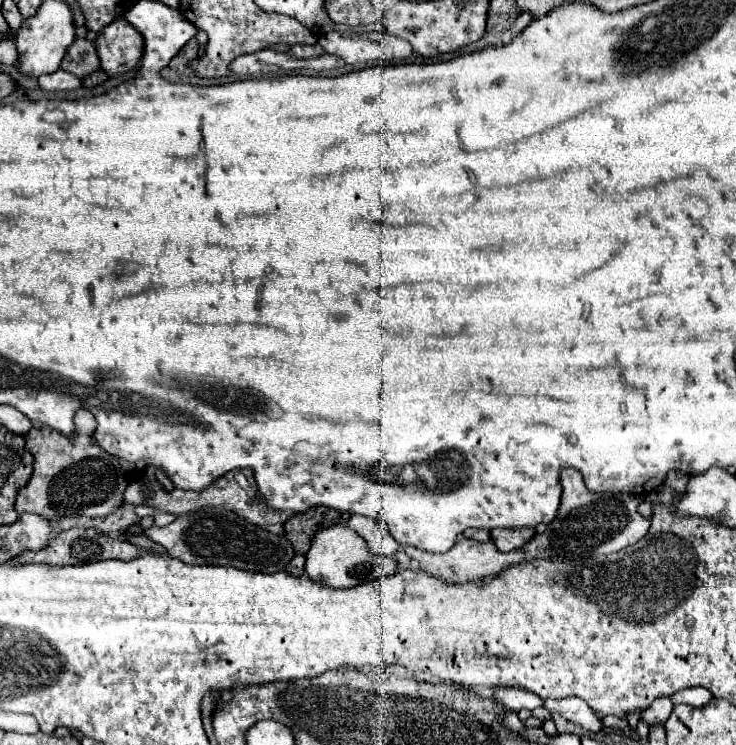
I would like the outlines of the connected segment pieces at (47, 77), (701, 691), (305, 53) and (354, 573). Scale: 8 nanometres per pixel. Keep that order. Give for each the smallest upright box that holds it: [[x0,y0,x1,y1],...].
[[39,70,81,90],[671,688,711,708],[291,44,325,58],[305,524,397,588]]

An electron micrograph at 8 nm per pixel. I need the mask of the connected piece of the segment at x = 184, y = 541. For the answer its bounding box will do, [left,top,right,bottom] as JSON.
[145,508,293,572]

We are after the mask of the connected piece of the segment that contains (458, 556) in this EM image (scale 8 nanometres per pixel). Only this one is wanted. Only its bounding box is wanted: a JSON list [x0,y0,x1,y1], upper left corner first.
[405,538,525,584]

